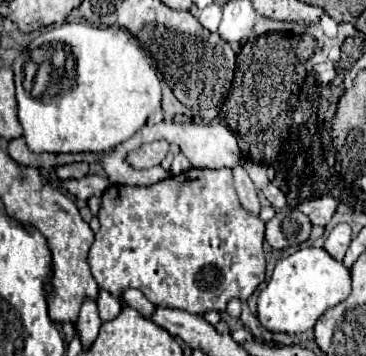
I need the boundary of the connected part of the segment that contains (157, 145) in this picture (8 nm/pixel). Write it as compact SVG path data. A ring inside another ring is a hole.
M159 139L153 143L141 145L137 151L133 151L129 155L129 163L137 169L149 169L149 167L159 165L165 159L167 151L169 151L169 143L165 139Z

